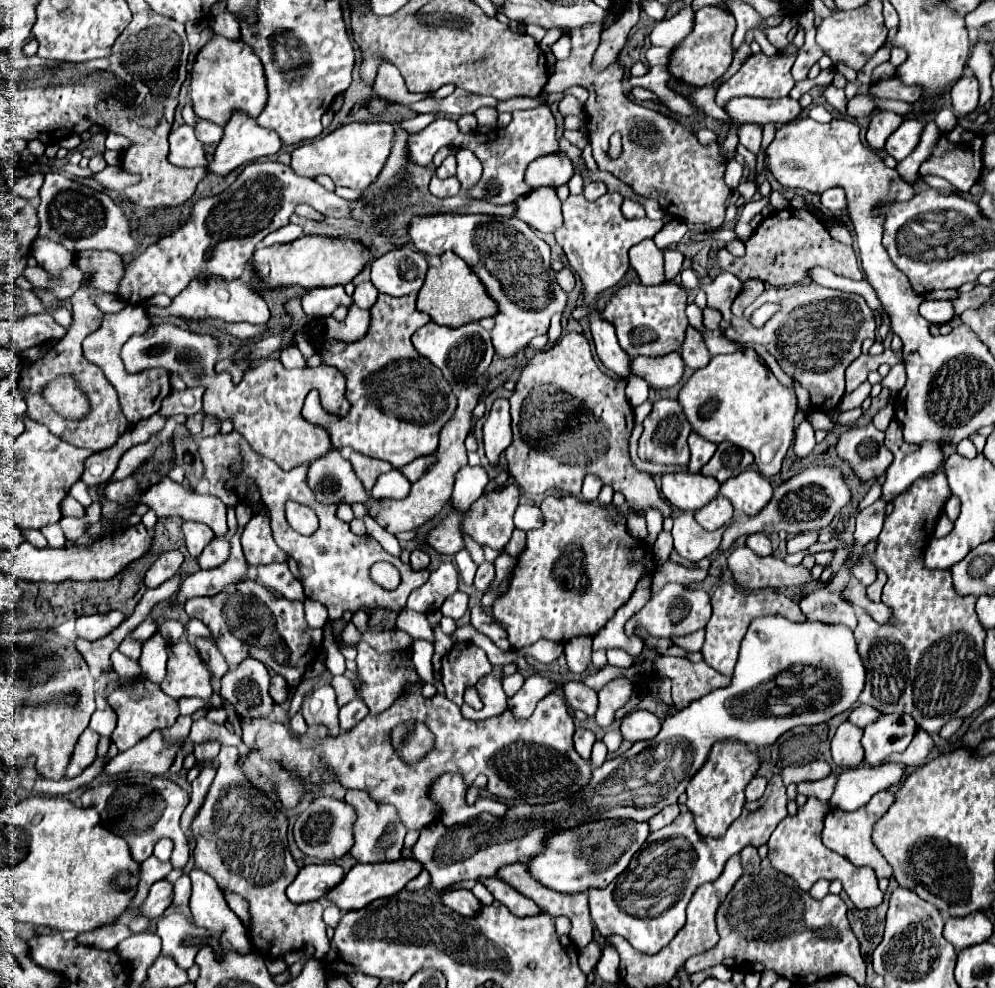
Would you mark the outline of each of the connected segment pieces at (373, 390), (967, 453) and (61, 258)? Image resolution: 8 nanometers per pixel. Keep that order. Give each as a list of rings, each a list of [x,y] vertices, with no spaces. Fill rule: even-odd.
[[[380,293],[370,307],[370,327],[366,335],[354,343],[324,339],[326,327],[322,319],[312,319],[308,327],[304,327],[304,333],[318,349],[322,363],[344,373],[350,413],[346,417],[328,413],[321,406],[318,391],[312,389],[306,395],[302,417],[324,427],[336,449],[350,447],[362,455],[384,459],[394,467],[402,467],[416,457],[432,455],[438,445],[440,429],[452,417],[452,411],[456,411],[456,395],[440,369],[432,367],[432,363],[428,363],[410,341],[412,333],[428,321],[430,315],[416,309],[416,293],[398,299]],[[374,401],[378,401],[378,405]]]
[[[964,439],[964,441],[960,441],[958,447],[956,447],[956,451],[958,451],[962,457],[968,457],[968,459],[974,459],[974,457],[978,455],[978,451],[976,451],[972,439]]]
[[[44,237],[34,239],[32,251],[34,251],[34,257],[36,257],[38,265],[42,265],[54,277],[58,277],[58,273],[64,267],[68,267],[70,261],[74,261],[74,255],[68,249],[64,249],[64,245],[56,243],[56,241],[48,241]]]

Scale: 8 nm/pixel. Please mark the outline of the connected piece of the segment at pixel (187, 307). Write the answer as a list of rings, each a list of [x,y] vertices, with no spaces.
[[[208,277],[208,279],[192,279],[188,287],[172,299],[170,307],[148,307],[148,313],[152,317],[186,317],[186,319],[222,319],[226,323],[252,323],[252,325],[264,325],[270,319],[268,305],[260,293],[256,293],[248,283],[242,279],[236,281],[224,281],[222,277]]]

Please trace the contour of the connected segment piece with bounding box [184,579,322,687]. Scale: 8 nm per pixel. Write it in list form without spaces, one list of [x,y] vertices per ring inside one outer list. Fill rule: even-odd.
[[[246,579],[216,597],[188,599],[184,609],[188,617],[200,619],[212,629],[214,643],[232,669],[240,665],[240,661],[252,657],[262,661],[270,671],[282,675],[290,687],[298,687],[306,665],[316,661],[322,653],[322,629],[308,627],[304,619],[304,605],[300,601],[276,597],[258,581]]]

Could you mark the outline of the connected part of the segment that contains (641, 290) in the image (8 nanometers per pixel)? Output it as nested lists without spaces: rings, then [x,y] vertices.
[[[632,281],[624,287],[620,287],[604,305],[600,311],[600,319],[608,321],[616,329],[616,337],[620,347],[630,357],[662,357],[666,353],[678,351],[684,343],[684,333],[688,327],[686,317],[686,305],[688,305],[688,293],[682,285],[674,281],[666,281],[660,285],[642,285],[638,281]]]

